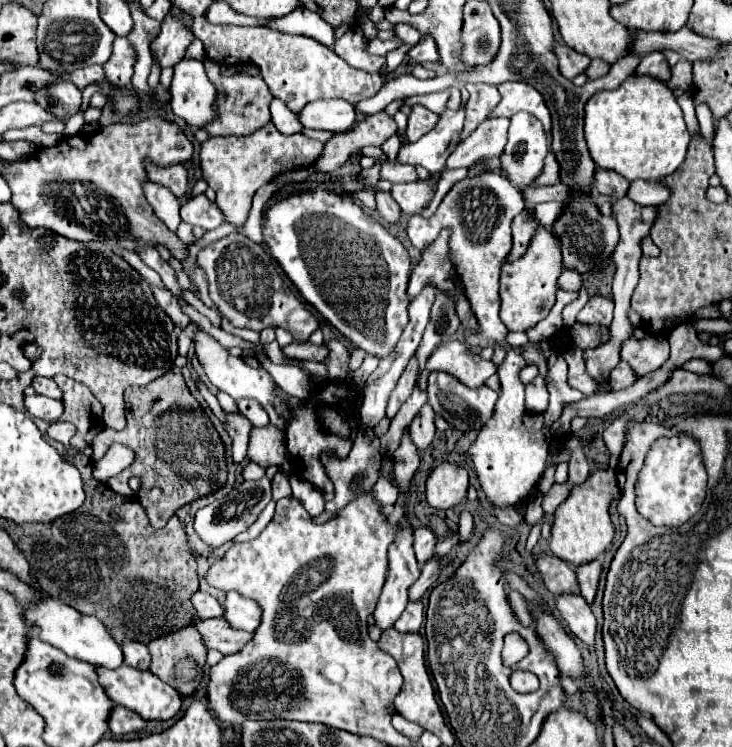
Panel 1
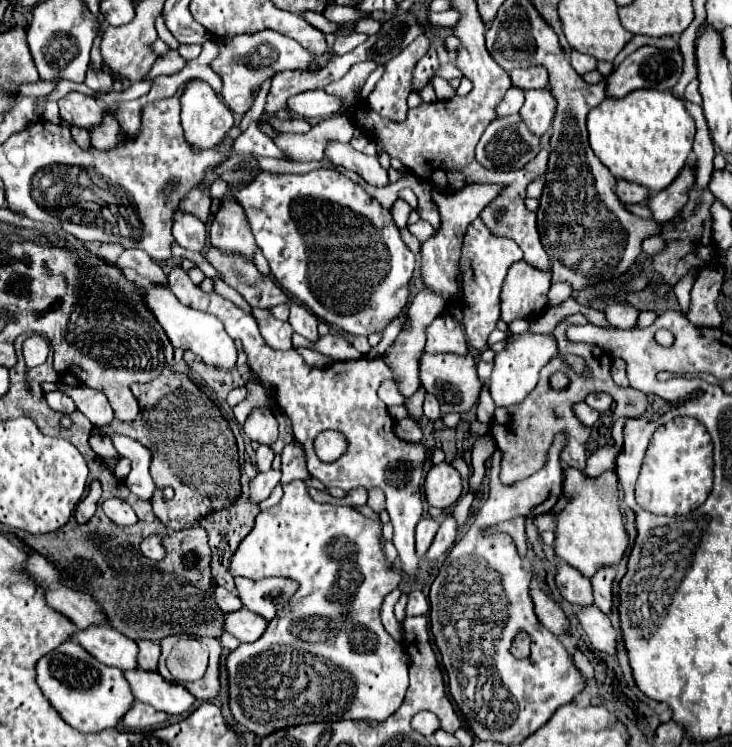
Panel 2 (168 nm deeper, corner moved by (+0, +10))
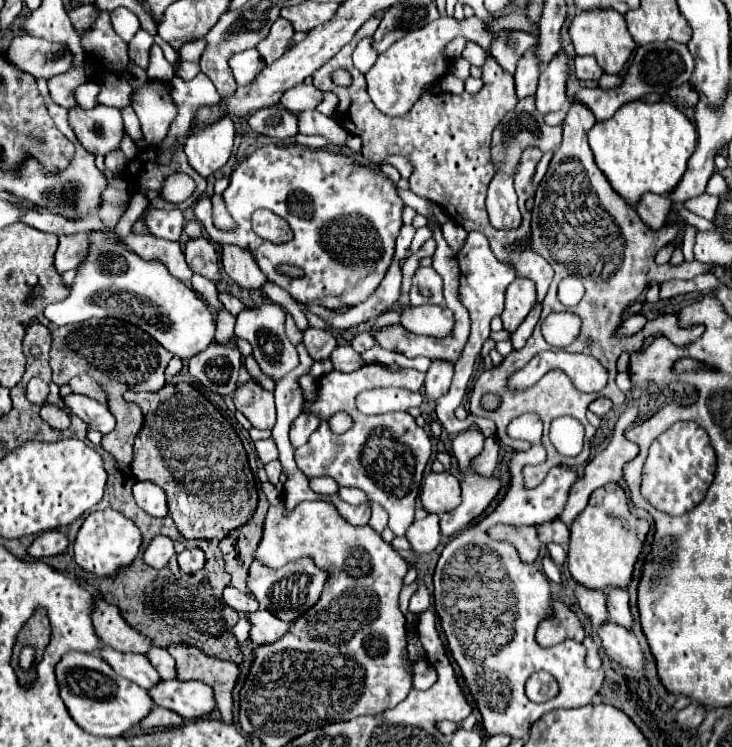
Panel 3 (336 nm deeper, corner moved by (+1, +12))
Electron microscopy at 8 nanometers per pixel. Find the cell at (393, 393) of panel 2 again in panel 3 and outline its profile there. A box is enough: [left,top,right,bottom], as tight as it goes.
[356,388,422,414]

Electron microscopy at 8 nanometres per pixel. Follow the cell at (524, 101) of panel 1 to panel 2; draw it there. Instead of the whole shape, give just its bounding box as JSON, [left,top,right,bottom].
[511,66,549,90]

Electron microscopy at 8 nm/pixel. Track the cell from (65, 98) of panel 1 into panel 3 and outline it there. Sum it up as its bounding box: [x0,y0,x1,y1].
[68,104,124,156]

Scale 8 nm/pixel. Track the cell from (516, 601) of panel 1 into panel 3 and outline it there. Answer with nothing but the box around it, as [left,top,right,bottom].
[536,600,584,646]

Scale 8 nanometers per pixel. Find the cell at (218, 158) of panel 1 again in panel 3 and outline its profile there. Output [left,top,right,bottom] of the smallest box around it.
[220,246,266,288]

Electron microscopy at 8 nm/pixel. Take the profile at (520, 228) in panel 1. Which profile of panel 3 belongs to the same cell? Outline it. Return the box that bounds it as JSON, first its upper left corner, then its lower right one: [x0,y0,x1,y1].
[533,152,552,186]

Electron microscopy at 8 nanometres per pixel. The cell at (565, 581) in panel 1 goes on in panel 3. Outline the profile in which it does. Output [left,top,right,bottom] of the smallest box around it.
[576,584,608,628]

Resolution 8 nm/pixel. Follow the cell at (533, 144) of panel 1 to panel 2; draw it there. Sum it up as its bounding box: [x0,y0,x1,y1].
[521,86,557,136]

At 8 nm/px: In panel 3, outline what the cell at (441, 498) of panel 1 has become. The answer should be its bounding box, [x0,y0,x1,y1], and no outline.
[420,472,460,514]

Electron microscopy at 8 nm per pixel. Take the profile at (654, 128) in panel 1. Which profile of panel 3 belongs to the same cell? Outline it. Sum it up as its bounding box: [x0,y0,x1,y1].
[588,100,696,204]

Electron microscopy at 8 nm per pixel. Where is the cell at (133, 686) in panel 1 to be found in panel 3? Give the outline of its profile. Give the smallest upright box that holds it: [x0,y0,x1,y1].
[148,680,214,718]

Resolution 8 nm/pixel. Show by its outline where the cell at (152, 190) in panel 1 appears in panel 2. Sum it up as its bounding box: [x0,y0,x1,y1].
[173,210,207,252]

